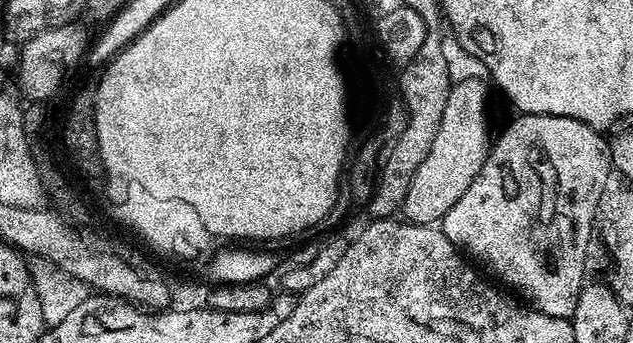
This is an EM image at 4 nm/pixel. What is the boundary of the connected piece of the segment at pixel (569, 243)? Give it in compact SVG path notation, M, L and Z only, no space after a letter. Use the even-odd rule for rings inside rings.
M522 113L514 117L516 119L496 139L494 136L481 173L477 173L473 185L461 193L461 201L445 213L441 230L472 260L487 263L488 269L496 275L494 278L504 279L512 287L510 290L534 310L549 317L570 319L588 278L587 250L591 247L591 230L596 230L599 204L609 190L607 182L613 176L611 144L606 138L603 140L604 136L594 127L576 119Z

